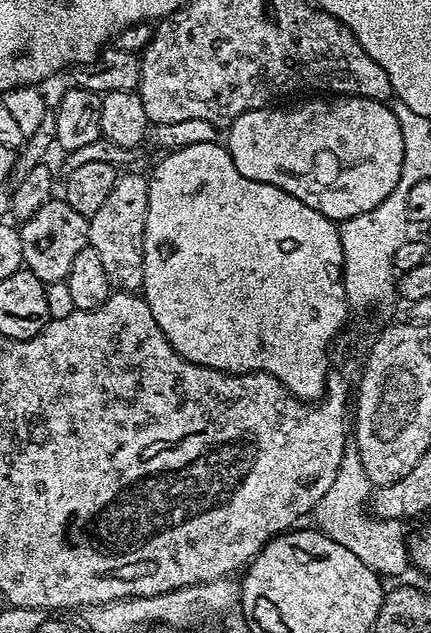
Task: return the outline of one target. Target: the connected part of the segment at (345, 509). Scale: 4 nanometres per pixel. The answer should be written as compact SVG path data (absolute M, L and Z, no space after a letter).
M354 441L349 442L344 449L342 466L339 467L338 474L335 475L334 483L329 491L326 491L322 499L315 506L312 512L313 524L326 534L330 539L345 547L346 550L353 552L358 559L381 576L400 575L410 567L410 541L406 539L408 535L407 524L398 520L382 520L375 516L369 515L366 506L369 504L374 493L372 480L366 474L365 468L362 467L361 457L358 455L357 445Z

